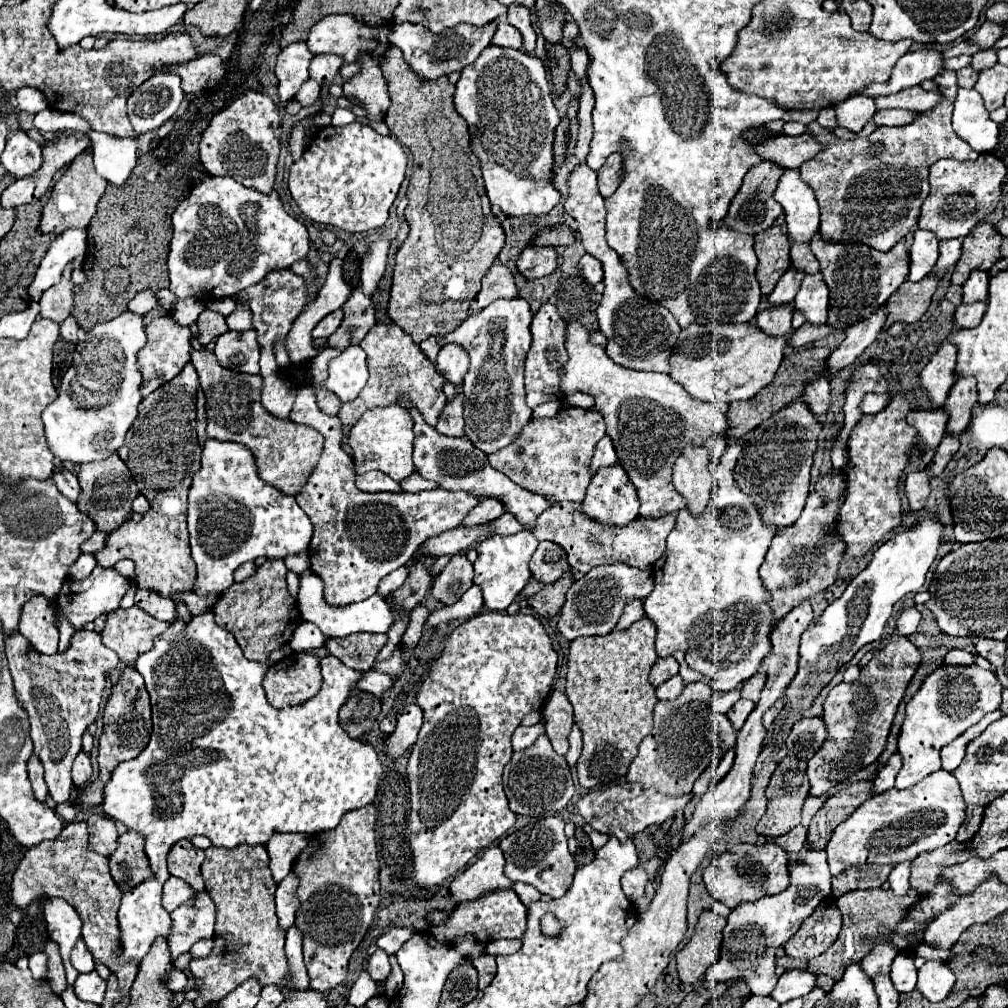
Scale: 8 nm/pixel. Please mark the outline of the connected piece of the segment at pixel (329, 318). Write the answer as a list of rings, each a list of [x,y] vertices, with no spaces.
[[[341,308],[335,310],[335,312],[331,312],[331,314],[327,314],[327,316],[315,326],[313,338],[315,338],[315,340],[319,340],[319,338],[327,340],[327,338],[341,326],[341,320],[343,320],[343,310],[341,310]]]

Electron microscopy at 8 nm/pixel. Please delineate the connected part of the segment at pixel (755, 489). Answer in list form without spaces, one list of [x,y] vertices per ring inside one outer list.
[[[799,398],[747,434],[747,442],[735,466],[735,482],[743,494],[753,500],[763,522],[775,526],[777,532],[795,524],[805,508],[809,496],[809,470],[819,432],[821,424]]]

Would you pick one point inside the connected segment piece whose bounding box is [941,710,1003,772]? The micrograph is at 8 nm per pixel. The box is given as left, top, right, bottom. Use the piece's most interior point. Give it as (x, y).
(951, 756)

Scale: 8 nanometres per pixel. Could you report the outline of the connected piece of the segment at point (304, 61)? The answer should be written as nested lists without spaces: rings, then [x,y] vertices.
[[[293,42],[277,56],[275,76],[278,80],[278,95],[282,102],[292,99],[305,80],[309,80],[309,62],[313,54],[305,42]]]

